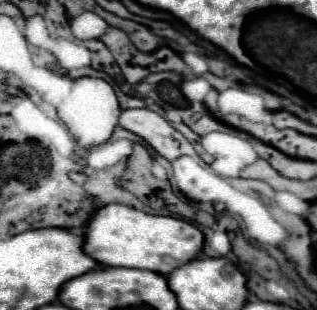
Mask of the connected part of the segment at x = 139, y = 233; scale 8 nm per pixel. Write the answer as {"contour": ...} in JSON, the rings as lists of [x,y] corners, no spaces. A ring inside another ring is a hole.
{"contour":[[[106,204],[92,212],[84,232],[82,250],[102,266],[142,268],[170,274],[176,266],[188,264],[202,250],[204,238],[190,222],[172,216],[154,216],[124,204]]]}

